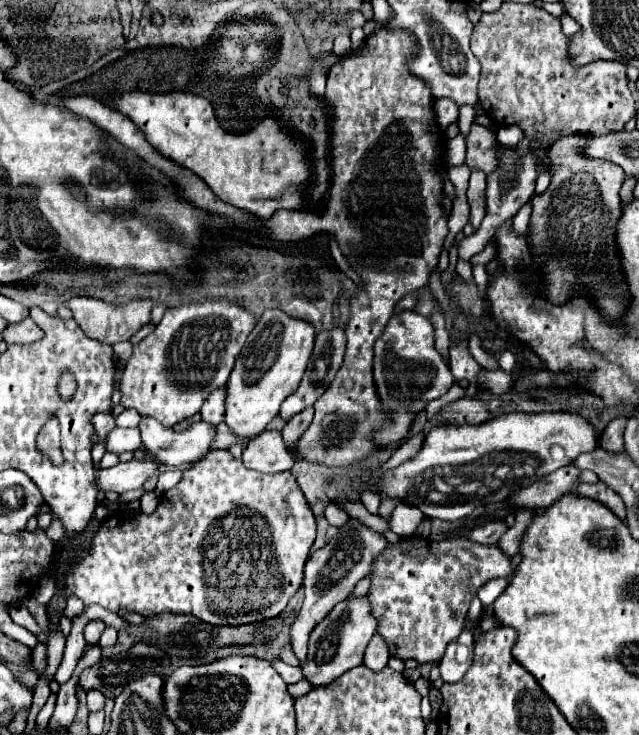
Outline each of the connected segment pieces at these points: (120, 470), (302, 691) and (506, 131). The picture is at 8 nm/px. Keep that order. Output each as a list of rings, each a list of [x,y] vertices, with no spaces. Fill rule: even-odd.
[[[146,453],[144,459],[130,459],[118,463],[116,467],[102,469],[96,475],[96,485],[102,491],[116,491],[116,493],[140,489],[160,467],[162,463],[154,455]]]
[[[301,679],[300,681],[294,683],[294,684],[288,684],[288,691],[294,697],[294,699],[297,699],[298,697],[301,697],[302,695],[305,695],[312,686],[307,680]]]
[[[511,125],[500,128],[497,132],[498,142],[505,142],[505,144],[516,145],[519,141],[524,139],[524,131],[518,125]]]

